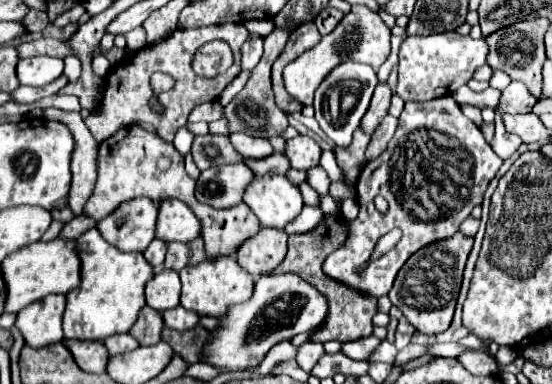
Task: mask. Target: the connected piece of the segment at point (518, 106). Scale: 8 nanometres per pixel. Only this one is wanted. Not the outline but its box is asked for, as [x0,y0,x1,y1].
[494,81,536,121]

